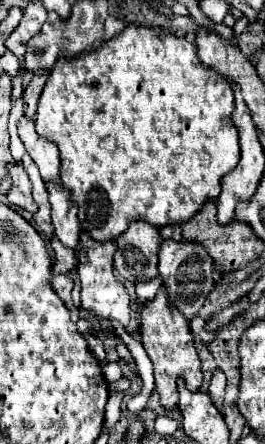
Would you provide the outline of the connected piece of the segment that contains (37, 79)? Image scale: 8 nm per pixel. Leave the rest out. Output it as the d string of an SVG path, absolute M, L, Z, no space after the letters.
M41 69L41 71L31 79L31 83L29 83L27 91L25 91L25 115L29 115L31 119L33 119L35 113L37 113L37 101L39 101L39 97L41 97L41 91L43 91L47 79L49 79L49 73L51 73L51 69Z

